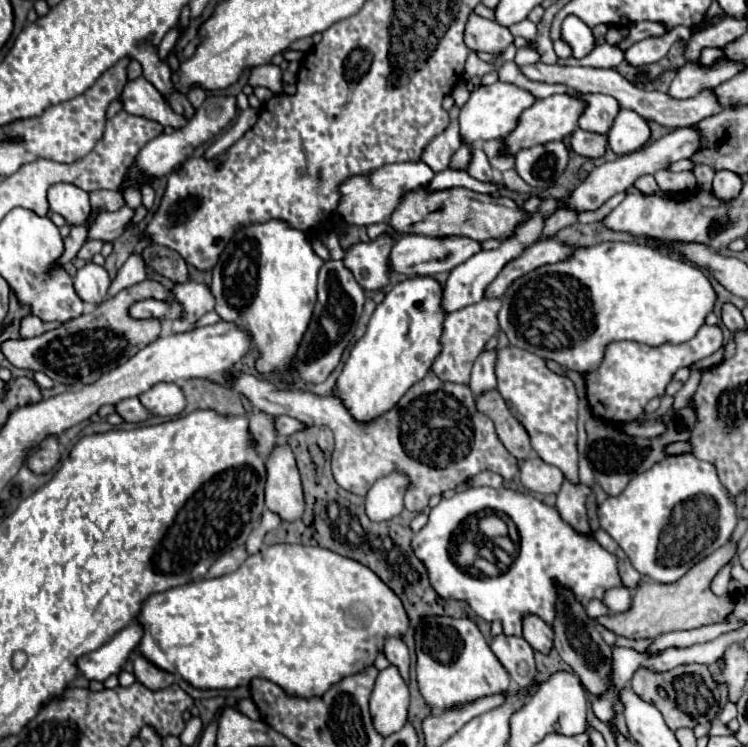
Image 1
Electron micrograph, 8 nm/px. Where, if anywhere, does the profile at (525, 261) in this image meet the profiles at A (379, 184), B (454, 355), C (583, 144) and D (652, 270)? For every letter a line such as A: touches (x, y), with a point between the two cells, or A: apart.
A: apart
B: touches (492, 298)
C: apart
D: touches (536, 268)

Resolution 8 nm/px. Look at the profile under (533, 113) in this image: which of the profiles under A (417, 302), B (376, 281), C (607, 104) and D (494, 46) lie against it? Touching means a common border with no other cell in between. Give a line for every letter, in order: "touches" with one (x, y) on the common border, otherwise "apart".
A: apart
B: apart
C: touches (583, 106)
D: apart

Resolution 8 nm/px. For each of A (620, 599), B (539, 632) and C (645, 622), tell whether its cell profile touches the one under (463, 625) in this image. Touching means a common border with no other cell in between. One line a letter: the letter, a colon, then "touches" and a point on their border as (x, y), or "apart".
A: apart
B: apart
C: apart

